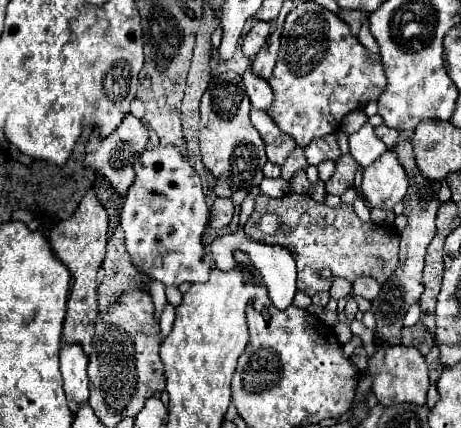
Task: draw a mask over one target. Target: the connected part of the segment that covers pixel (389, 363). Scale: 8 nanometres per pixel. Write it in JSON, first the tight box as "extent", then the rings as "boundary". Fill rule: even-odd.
{"extent":[367,345,429,405],"boundary":[[[389,345],[389,347],[379,347],[371,357],[367,371],[373,379],[373,393],[379,399],[381,405],[395,405],[395,403],[415,403],[415,405],[425,405],[427,403],[427,389],[429,389],[429,373],[427,373],[427,363],[425,357],[419,353],[415,347],[405,347],[405,345]]]}

